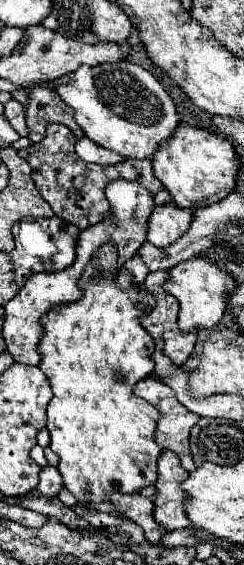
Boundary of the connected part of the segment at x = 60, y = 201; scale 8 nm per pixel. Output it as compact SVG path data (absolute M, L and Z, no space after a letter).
M50 123L46 127L46 137L40 143L30 145L28 149L20 149L18 153L20 153L20 157L24 157L30 163L32 179L34 179L40 195L54 209L54 215L60 217L62 221L78 227L80 231L112 217L110 203L104 195L106 185L110 185L112 181L126 179L126 181L142 183L150 191L150 195L156 195L162 189L162 183L154 177L152 161L128 159L118 165L106 165L106 167L82 163L82 159L78 159L78 155L74 153L74 143L76 143L76 137L72 135L72 131L66 125Z

